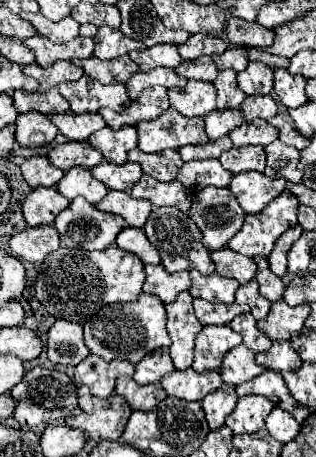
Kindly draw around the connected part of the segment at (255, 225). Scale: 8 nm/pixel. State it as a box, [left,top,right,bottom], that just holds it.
[228,189,298,257]

